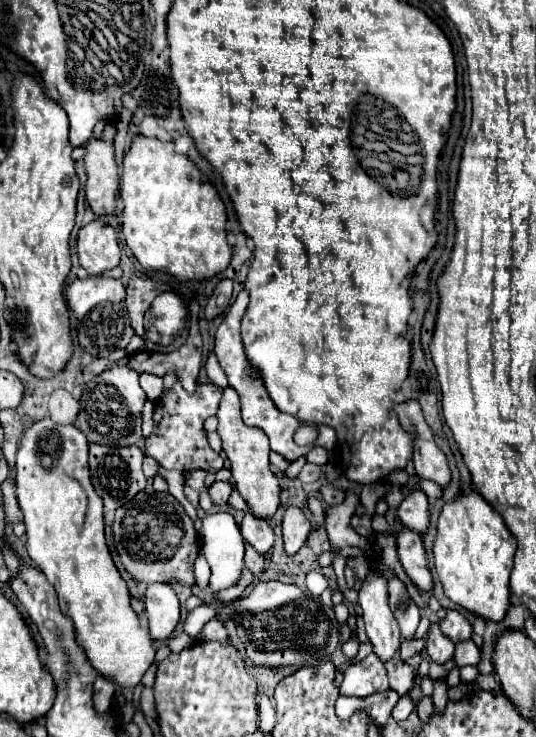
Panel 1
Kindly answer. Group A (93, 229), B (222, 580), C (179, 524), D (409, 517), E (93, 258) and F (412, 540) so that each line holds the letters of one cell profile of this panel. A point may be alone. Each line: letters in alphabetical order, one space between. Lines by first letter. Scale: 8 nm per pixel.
A E
B
C
D
F

